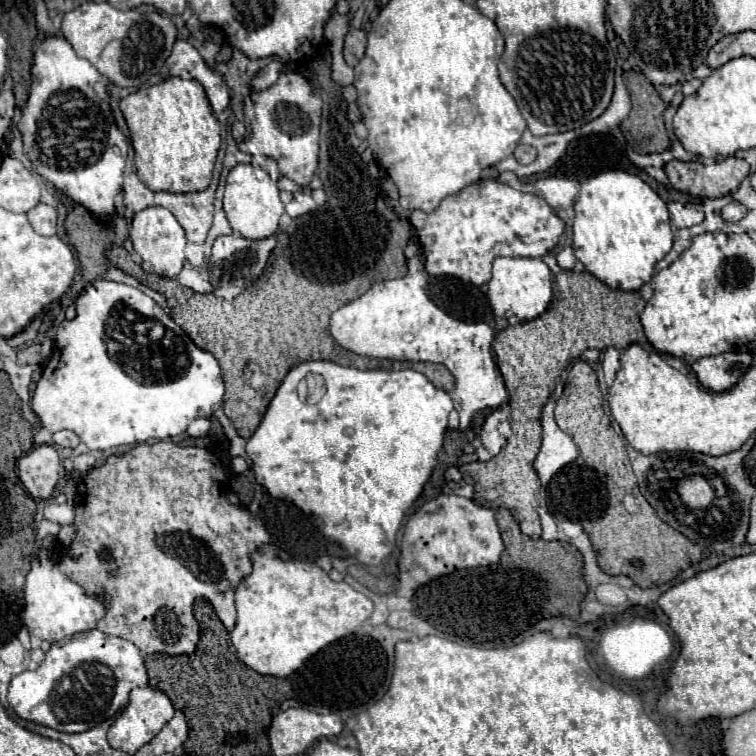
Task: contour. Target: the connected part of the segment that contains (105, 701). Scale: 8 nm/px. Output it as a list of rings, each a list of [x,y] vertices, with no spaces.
[[[91,629],[77,633],[65,641],[53,643],[51,649],[45,653],[45,661],[35,671],[23,671],[21,675],[17,675],[9,685],[9,703],[21,719],[43,723],[47,727],[65,733],[81,733],[113,717],[127,705],[131,689],[145,685],[147,685],[147,671],[141,651],[123,637]]]

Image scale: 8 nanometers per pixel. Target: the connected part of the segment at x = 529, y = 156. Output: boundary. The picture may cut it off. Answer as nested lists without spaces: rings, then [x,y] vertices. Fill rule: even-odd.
[[[517,145],[517,149],[515,149],[515,159],[517,159],[519,163],[523,163],[523,165],[533,163],[535,157],[537,157],[537,151],[535,151],[531,145]]]

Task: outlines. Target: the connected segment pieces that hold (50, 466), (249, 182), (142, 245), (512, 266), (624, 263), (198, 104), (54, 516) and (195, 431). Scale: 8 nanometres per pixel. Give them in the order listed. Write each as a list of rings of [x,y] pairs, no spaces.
[[[37,445],[19,459],[19,479],[35,500],[46,500],[54,495],[62,464],[58,459],[53,445]]]
[[[239,163],[227,175],[223,211],[233,231],[241,233],[245,239],[265,239],[279,231],[279,219],[285,213],[285,207],[279,199],[277,185],[269,179],[267,171],[263,171],[259,165],[253,167],[251,163]]]
[[[147,207],[135,213],[129,237],[133,241],[135,251],[143,257],[143,261],[153,265],[153,271],[163,277],[175,277],[185,263],[185,231],[175,219],[175,215],[165,207]]]
[[[497,257],[493,261],[493,277],[487,283],[489,287],[489,303],[497,317],[517,317],[519,321],[531,321],[539,317],[551,303],[551,271],[541,259],[511,259],[511,257]]]
[[[605,171],[589,177],[575,201],[573,251],[589,273],[611,289],[637,291],[651,281],[655,263],[673,245],[673,229],[663,199],[637,175]]]
[[[171,77],[129,93],[121,99],[119,107],[131,133],[137,175],[149,189],[191,193],[209,187],[221,145],[221,125],[211,111],[205,89],[197,81]]]
[[[63,503],[63,505],[47,505],[45,507],[45,517],[55,521],[55,523],[73,523],[73,505]]]
[[[195,419],[195,421],[189,425],[187,433],[189,433],[191,437],[205,437],[205,435],[209,433],[209,419]]]

